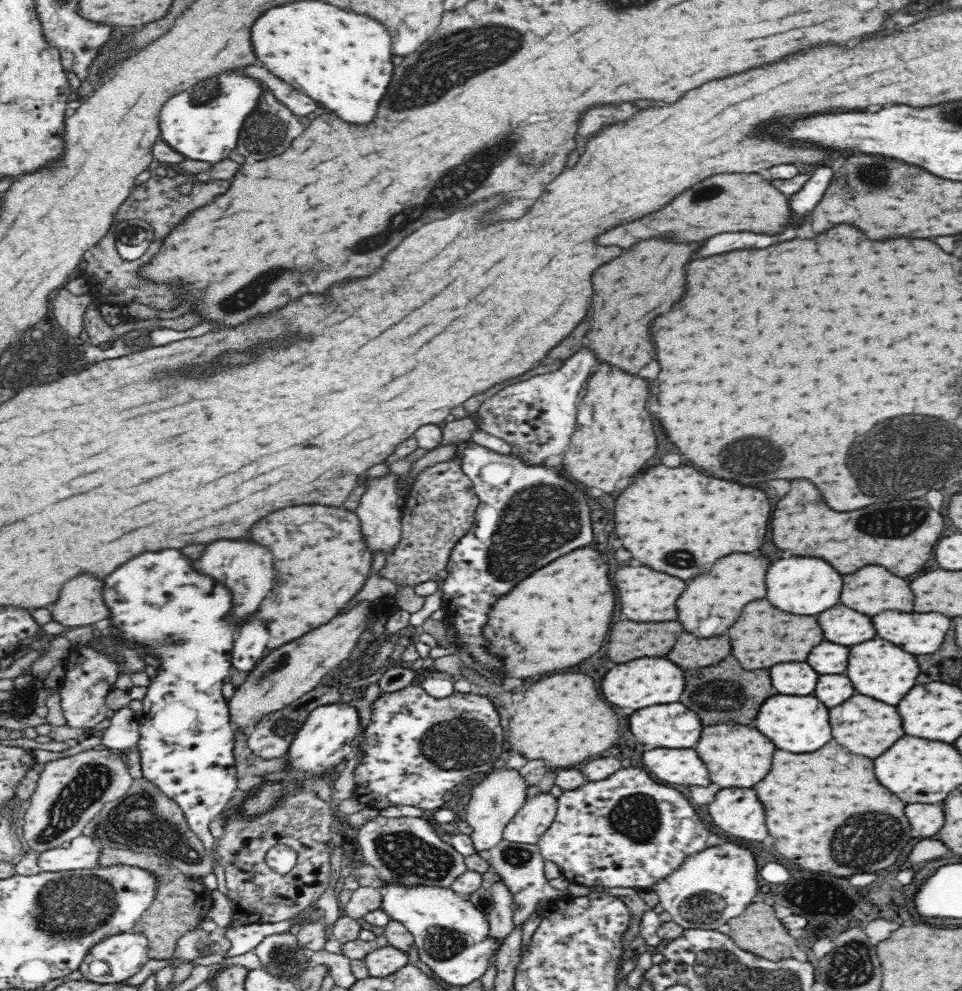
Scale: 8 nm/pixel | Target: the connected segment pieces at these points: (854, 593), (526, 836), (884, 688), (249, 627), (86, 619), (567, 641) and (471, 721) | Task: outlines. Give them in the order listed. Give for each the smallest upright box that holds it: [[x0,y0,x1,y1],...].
[[840,566,914,616],[503,792,558,844],[846,638,920,706],[232,616,270,673],[50,576,108,630],[483,548,616,678],[352,671,504,811]]

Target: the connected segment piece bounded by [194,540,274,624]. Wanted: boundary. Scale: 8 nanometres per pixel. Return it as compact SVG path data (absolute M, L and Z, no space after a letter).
M218 540L218 542L212 542L204 550L202 558L198 562L194 562L194 568L216 578L216 580L220 580L222 584L226 584L232 590L234 608L232 608L232 614L227 619L234 624L252 616L260 608L260 602L266 598L266 594L270 594L270 590L272 590L274 556L264 546L258 546L256 542L248 542L248 540Z

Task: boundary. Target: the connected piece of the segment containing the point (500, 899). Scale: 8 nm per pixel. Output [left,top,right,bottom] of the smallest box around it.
[486,880,515,942]

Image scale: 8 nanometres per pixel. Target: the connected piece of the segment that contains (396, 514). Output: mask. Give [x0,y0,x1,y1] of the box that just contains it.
[355,472,402,552]

